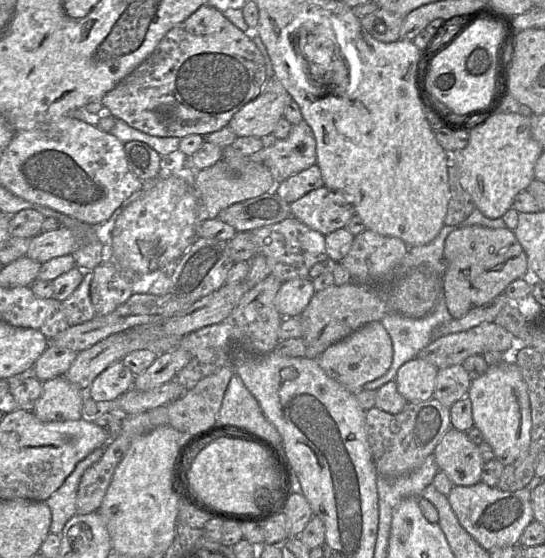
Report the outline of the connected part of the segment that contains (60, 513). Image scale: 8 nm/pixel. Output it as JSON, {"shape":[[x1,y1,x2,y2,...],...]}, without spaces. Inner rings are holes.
{"shape":[[104,447,94,449,77,463,63,484,45,500,51,510,50,533,60,535,67,521,76,515,76,496,80,479,90,466,100,460]]}

